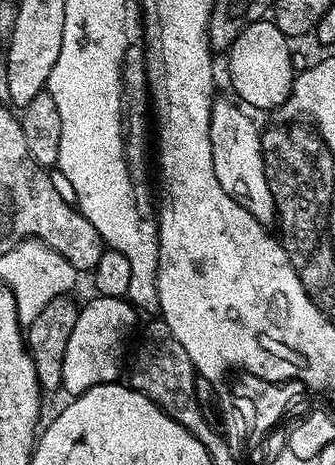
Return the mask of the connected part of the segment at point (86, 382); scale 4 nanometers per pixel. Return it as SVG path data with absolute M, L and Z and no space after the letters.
M94 296L87 306L83 305L76 316L76 328L68 339L68 349L64 351L64 376L62 390L70 396L88 392L109 382L118 382L124 374L124 363L128 358L126 345L130 333L140 317L139 311L126 298L103 298Z

